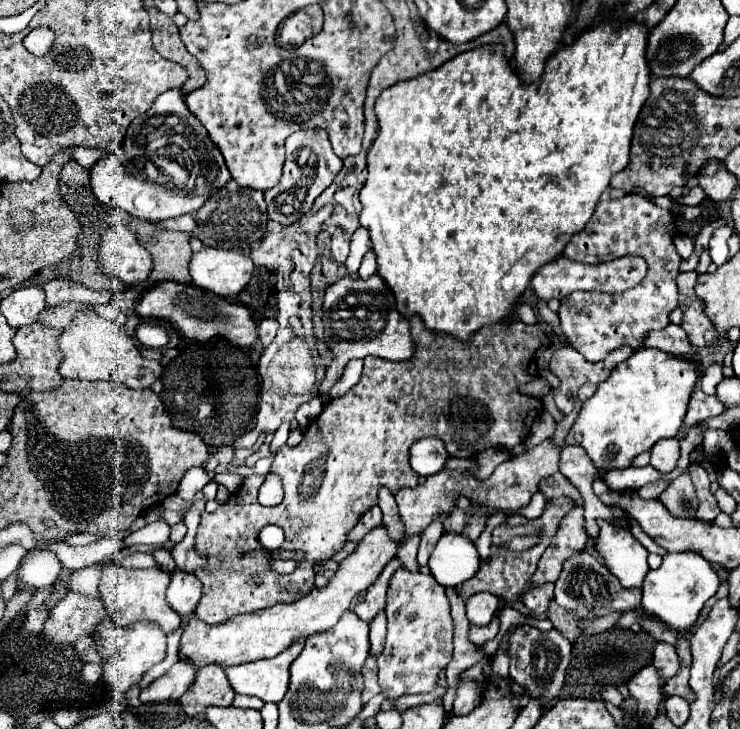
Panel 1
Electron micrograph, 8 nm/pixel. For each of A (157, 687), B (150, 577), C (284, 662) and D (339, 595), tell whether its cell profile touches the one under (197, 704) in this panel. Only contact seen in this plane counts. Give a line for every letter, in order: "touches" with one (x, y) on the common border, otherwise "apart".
A: touches (189, 686)
B: apart
C: touches (227, 681)
D: touches (211, 664)

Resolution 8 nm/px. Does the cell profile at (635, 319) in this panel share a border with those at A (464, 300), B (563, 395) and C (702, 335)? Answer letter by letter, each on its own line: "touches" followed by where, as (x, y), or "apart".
A: touches (581, 229)
B: touches (604, 358)
C: touches (677, 290)

